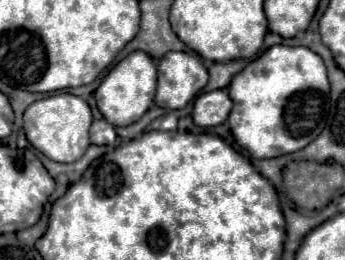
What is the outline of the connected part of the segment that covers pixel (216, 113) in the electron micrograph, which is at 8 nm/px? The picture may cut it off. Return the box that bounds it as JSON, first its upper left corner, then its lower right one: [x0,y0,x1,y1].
[193,90,233,128]

